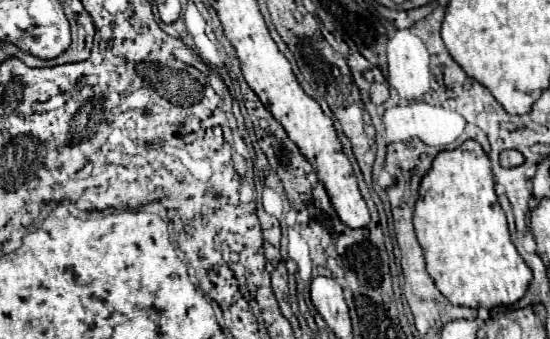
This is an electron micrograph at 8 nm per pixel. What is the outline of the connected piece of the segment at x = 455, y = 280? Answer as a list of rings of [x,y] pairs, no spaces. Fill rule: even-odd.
[[[466,140],[456,150],[440,152],[420,184],[420,198],[414,210],[414,228],[424,250],[426,270],[436,288],[456,306],[496,308],[518,302],[532,280],[532,270],[510,240],[506,214],[494,192],[494,174],[488,154],[476,140]]]

